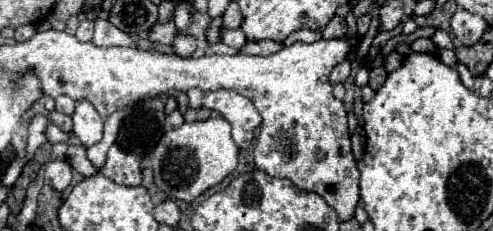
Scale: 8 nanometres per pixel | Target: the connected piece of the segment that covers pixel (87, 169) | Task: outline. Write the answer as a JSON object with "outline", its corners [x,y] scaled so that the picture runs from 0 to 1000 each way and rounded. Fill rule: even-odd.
{"outline":[[[140,628],[140,645],[136,645],[136,706],[148,732],[156,732],[164,758],[172,758],[172,766],[185,766],[185,758],[197,749],[197,732],[172,680],[172,636],[168,628]]]}

